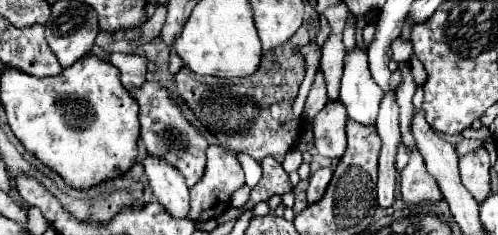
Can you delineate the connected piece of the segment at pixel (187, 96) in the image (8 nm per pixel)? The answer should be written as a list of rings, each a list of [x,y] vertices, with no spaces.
[[[300,27],[284,45],[264,53],[260,67],[254,71],[254,75],[248,77],[208,79],[194,75],[188,67],[182,67],[174,77],[174,85],[180,99],[200,121],[200,135],[208,143],[228,147],[228,151],[232,151],[234,155],[246,153],[258,163],[264,157],[272,155],[278,163],[282,163],[284,155],[294,147],[294,139],[300,129],[300,123],[292,115],[292,103],[306,75],[304,57],[294,55],[292,49],[296,45],[308,43],[308,31],[306,27]]]

